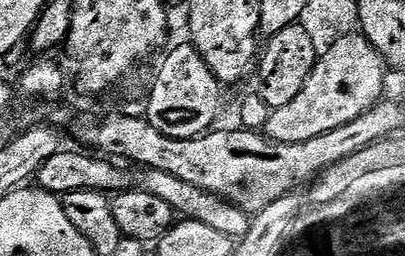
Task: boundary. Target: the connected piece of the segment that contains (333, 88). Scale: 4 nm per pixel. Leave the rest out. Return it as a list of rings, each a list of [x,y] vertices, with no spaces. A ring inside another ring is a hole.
[[[350,31],[342,37],[330,50],[319,56],[314,65],[312,75],[308,75],[308,83],[288,107],[280,107],[271,112],[264,130],[265,136],[276,143],[308,143],[308,139],[316,139],[324,135],[324,131],[336,131],[336,127],[344,127],[344,123],[352,123],[352,119],[364,115],[379,101],[383,100],[386,89],[386,73],[388,66],[382,57],[368,43],[361,32]]]

